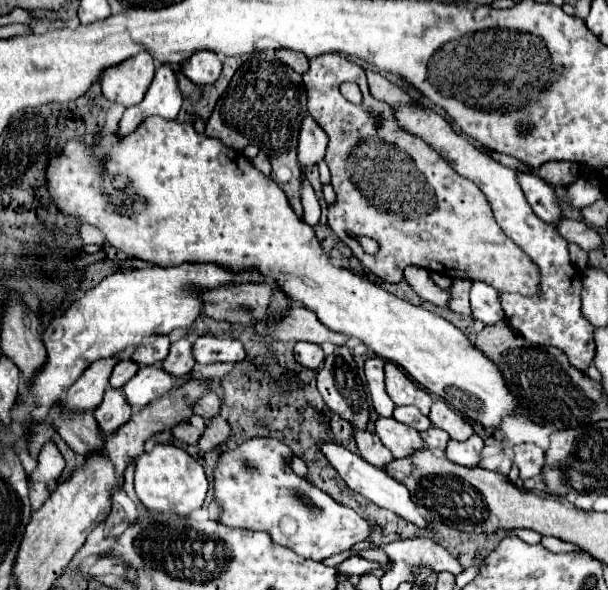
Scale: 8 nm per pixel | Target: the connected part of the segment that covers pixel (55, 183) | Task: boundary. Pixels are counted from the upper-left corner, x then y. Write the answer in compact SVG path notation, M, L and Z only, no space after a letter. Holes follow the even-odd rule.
M148 116L128 136L118 136L114 132L98 138L98 144L86 144L82 138L74 138L62 148L62 154L50 156L44 176L50 200L58 212L68 218L76 218L80 224L90 224L102 230L108 244L126 256L164 268L184 262L220 264L222 268L230 268L234 274L244 274L254 268L264 280L272 280L272 284L278 286L292 302L312 310L324 326L334 332L354 336L374 350L376 356L396 362L420 386L440 396L448 406L452 404L452 408L466 418L480 422L484 428L498 428L502 414L516 412L516 402L512 400L500 370L484 354L480 354L456 326L420 306L396 298L350 270L332 266L316 238L314 228L294 214L284 190L278 188L270 176L256 170L242 152L228 148L218 138L198 134L192 124ZM102 154L112 156L110 162L106 162L106 176ZM120 190L126 196L138 196L138 200L130 204L130 210L126 206L120 208Z

